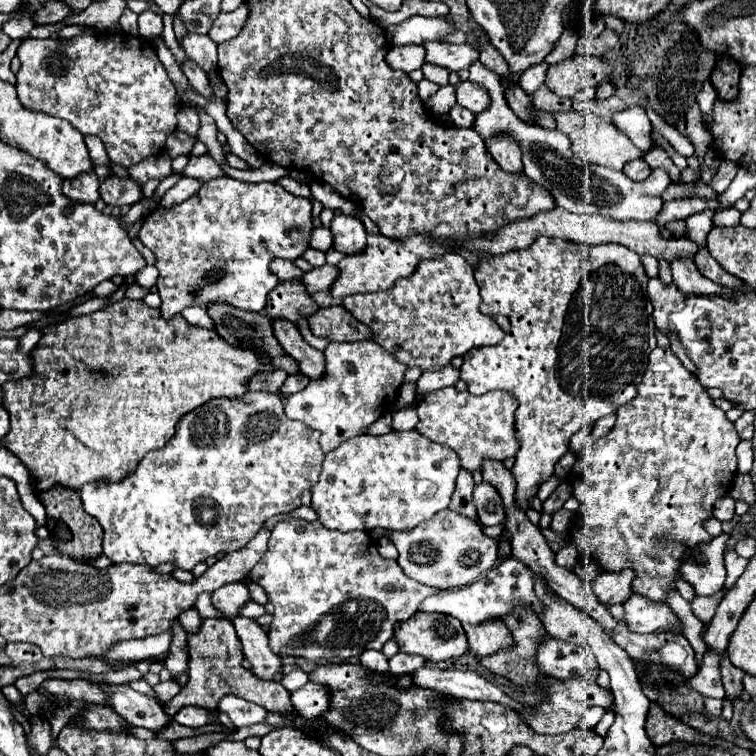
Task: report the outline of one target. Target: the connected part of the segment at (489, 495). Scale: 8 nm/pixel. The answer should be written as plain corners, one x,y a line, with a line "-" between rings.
483,482
483,484
475,486
473,502
477,508
477,516
485,526
505,524
505,510
503,510
501,496
497,494
497,490
491,484

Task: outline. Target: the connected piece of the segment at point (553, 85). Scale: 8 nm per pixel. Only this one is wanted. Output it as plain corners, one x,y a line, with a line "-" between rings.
573,56
547,70
545,86
563,98
573,98
587,86
599,86
609,78
609,64
599,56

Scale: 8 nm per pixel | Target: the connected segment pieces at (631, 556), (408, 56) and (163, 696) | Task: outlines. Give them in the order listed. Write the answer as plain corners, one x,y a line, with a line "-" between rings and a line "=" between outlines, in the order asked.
657,346
651,356
649,356
649,364
647,364
647,370
645,370
645,376
641,380
641,384
637,384
637,396
631,400
631,404
623,404
621,408
617,408
617,420
615,420
615,426
611,428
611,432
603,438
599,438
589,450
585,456
587,456
587,466
581,474
581,482
575,484
573,488
573,496
581,502
579,506
579,527
575,527
571,531
571,541
572,537
580,538
581,550
589,552
601,570
605,572
621,572
625,568
631,568
635,570
635,580
633,580
633,594
637,596
649,596
649,600
661,600
663,604
667,602
667,592
669,590
675,590
675,580
681,578
681,564
685,560
685,556
693,556
695,560
703,560
701,558
701,550
699,546
709,542
711,536
707,534
703,522
709,520
713,516
713,506
715,502
727,494
729,490
729,484
733,482
735,474
737,474
737,456
735,456
735,448
737,444
741,442
741,438
737,436
735,432
735,426
733,422
729,422
725,418
725,412
715,408
713,406
713,400
709,398
709,394
705,392
705,388
689,374
689,370
681,364
681,360
671,352
671,348
661,348
=
405,44
405,46
393,46
387,54
387,62
391,68
401,72
413,72
423,66
425,60
425,48
417,44
=
173,680
169,682
159,682
157,686
153,686
153,692
155,692
155,700
157,702
169,702
173,696
177,696
177,692
181,692
181,686
175,684

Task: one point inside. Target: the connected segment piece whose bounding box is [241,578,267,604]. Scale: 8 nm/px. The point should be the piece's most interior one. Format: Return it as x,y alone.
257,593

